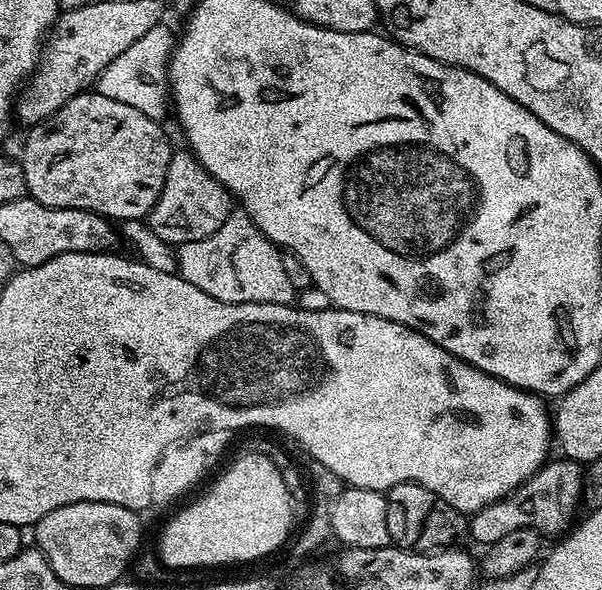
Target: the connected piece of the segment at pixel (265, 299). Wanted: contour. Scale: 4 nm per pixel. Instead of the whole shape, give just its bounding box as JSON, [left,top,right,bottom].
[176,209,295,305]

